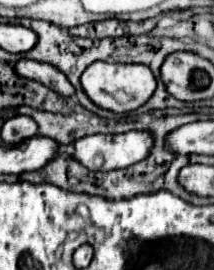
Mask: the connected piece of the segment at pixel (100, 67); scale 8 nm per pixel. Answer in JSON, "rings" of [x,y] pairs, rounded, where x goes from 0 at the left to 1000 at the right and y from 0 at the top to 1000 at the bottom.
{"rings":[[[444,226],[379,278],[379,315],[407,359],[472,404],[509,404],[537,419],[593,419],[659,396],[724,337],[724,285],[678,241],[528,241],[500,226]]]}

